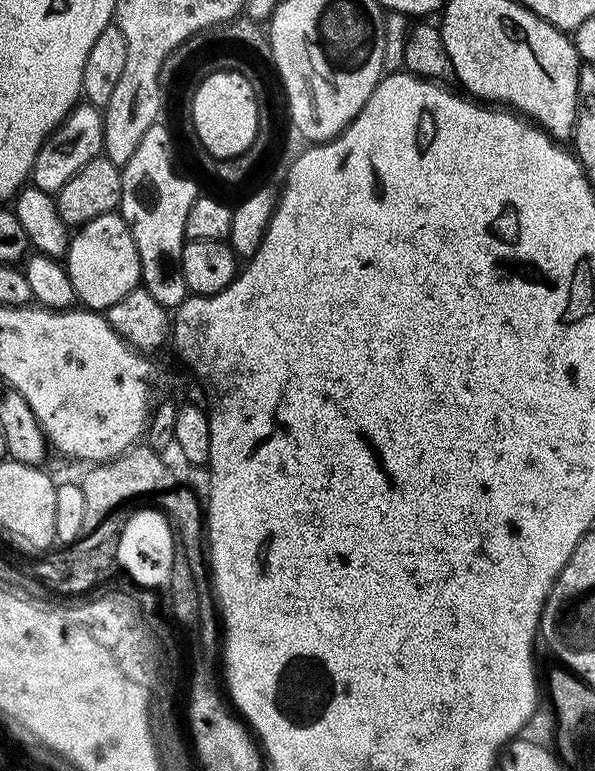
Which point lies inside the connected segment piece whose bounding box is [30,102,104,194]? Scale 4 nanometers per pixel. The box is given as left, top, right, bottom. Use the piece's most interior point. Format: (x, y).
(78, 139)

